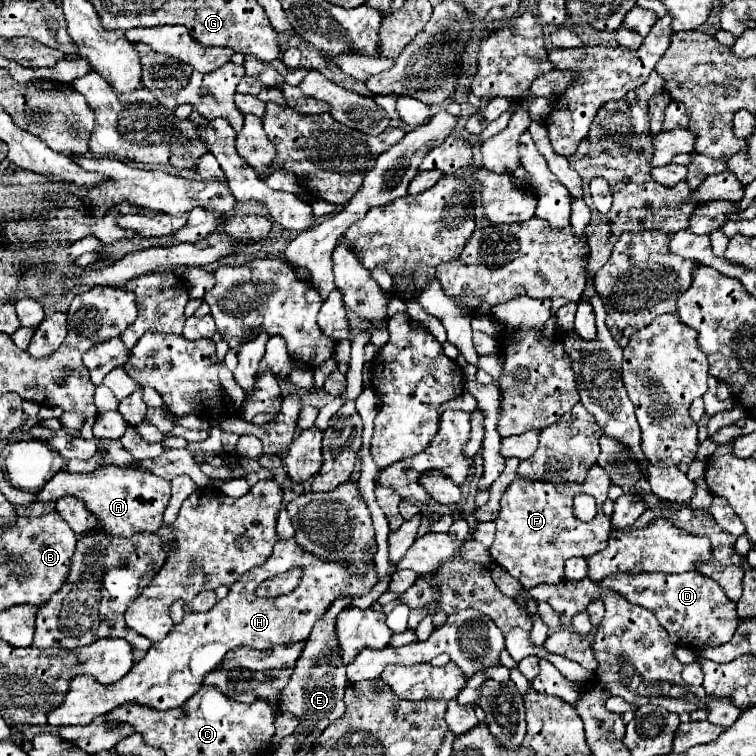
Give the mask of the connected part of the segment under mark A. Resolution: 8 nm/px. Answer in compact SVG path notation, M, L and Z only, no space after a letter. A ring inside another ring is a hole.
M105 464L93 474L55 474L47 486L37 494L39 502L45 500L59 500L65 496L75 496L79 498L87 510L101 522L101 526L113 534L113 536L123 536L131 538L133 534L139 532L149 532L155 534L161 526L163 520L163 510L169 502L171 494L171 484L149 470L137 468L137 466L115 466L115 464Z

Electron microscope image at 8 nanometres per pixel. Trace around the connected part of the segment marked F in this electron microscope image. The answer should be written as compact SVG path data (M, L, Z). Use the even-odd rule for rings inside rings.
M597 464L589 470L587 480L579 486L551 486L549 482L523 482L523 478L517 478L501 498L501 514L495 520L497 532L489 554L527 590L539 584L561 582L565 578L563 568L567 558L589 558L607 546L611 536L611 522L607 522L601 506L607 500L609 484L611 480ZM577 494L591 494L597 500L597 516L591 522L581 522L573 516L571 500Z

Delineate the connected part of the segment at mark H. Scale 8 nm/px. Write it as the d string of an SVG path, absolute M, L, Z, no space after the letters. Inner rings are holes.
M295 538L279 540L275 544L271 560L267 560L263 566L245 572L239 578L239 582L231 586L229 596L225 600L219 600L209 612L199 612L199 614L185 612L181 624L175 624L163 640L155 642L145 654L145 658L137 662L125 678L113 684L99 684L95 682L93 676L85 676L85 674L75 676L69 682L69 690L63 702L49 712L47 722L49 726L87 726L93 722L93 718L133 702L157 710L179 708L201 688L203 678L221 664L223 656L229 650L239 646L267 650L275 644L305 642L311 634L313 624L321 618L327 606L331 606L331 602L339 598L339 594L363 596L375 584L377 584L377 568L373 562L367 568L367 574L359 576L351 570L349 560L327 562L303 550L295 542ZM286 567L299 567L303 570L299 586L293 590L293 594L279 596L275 600L257 598L255 594L257 586L269 576L283 572Z

